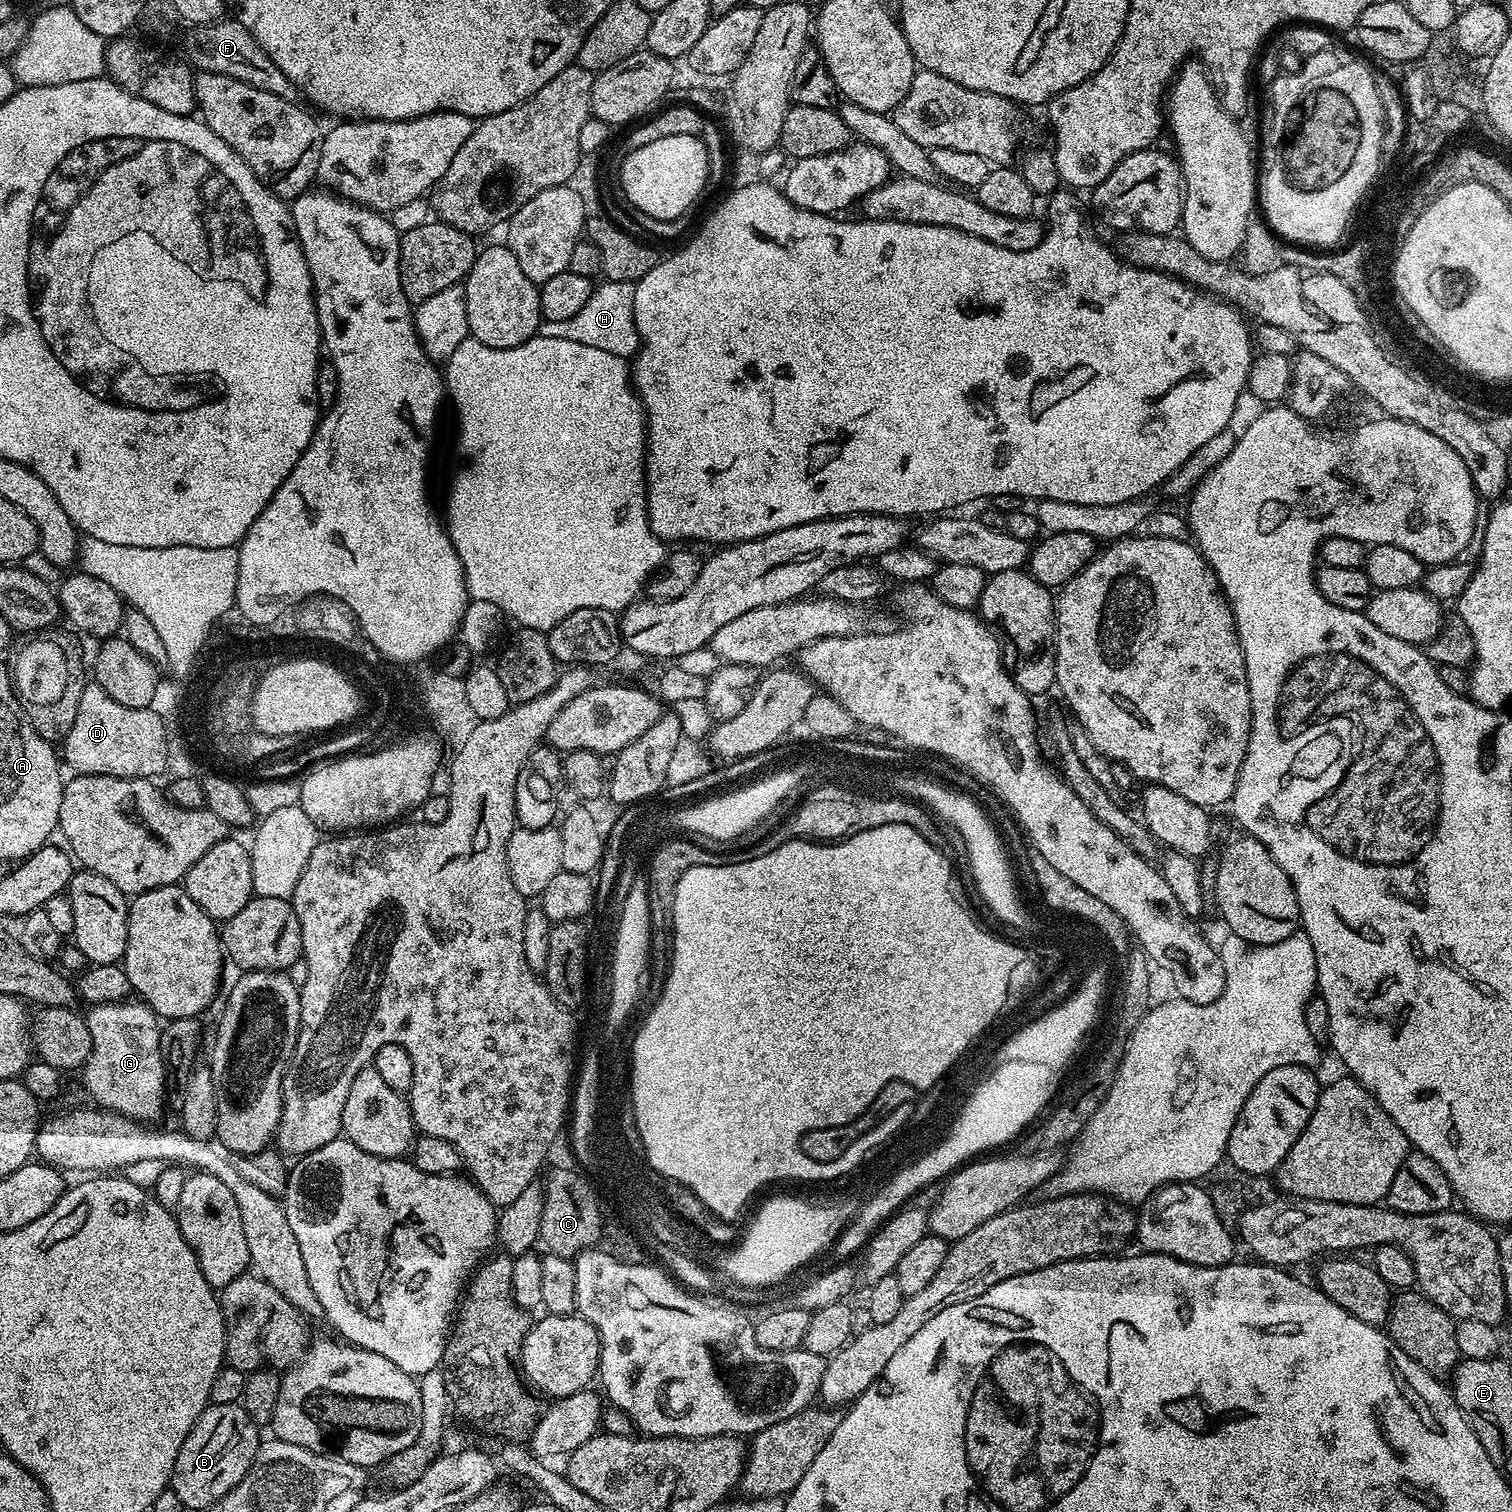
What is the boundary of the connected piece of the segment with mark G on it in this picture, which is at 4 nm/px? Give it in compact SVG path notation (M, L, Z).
M121 1002L119 1004L94 1004L87 1009L86 1019L89 1026L90 1039L93 1042L93 1048L90 1050L89 1058L82 1067L84 1074L84 1088L92 1095L91 1103L99 1106L106 1111L116 1112L118 1115L124 1115L128 1119L139 1122L156 1122L164 1112L164 1076L166 1080L166 1065L164 1063L164 1053L160 1051L160 1030L161 1021L155 1012L143 1002Z

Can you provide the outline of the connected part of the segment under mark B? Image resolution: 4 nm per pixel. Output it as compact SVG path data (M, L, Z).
M239 1402L235 1404L209 1403L204 1413L198 1418L198 1422L194 1422L190 1434L186 1434L182 1442L182 1450L178 1450L178 1458L174 1462L170 1487L175 1494L178 1494L185 1509L207 1510L212 1504L217 1504L226 1494L230 1494L230 1490L234 1490L234 1486L238 1486L242 1478L246 1478L256 1457L256 1451L260 1449L262 1439L260 1432L261 1429L252 1421L250 1414L246 1414L246 1410Z

